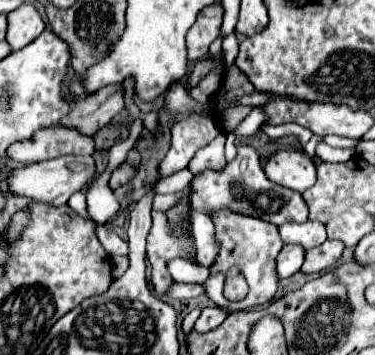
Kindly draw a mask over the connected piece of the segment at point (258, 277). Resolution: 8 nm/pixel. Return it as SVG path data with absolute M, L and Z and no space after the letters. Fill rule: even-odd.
M227 208L213 210L209 216L215 224L215 238L219 242L219 252L217 252L213 264L209 266L209 278L203 282L203 288L205 288L205 294L209 296L209 300L213 300L213 304L227 314L239 312L239 310L249 310L249 308L263 306L263 304L271 302L277 292L277 286L279 286L279 276L275 270L277 254L283 248L279 228L271 222L257 218L257 216L245 216L245 214L227 210ZM231 266L239 266L239 270L243 272L243 276L247 278L247 284L249 284L249 294L239 302L229 302L223 296L225 272Z

